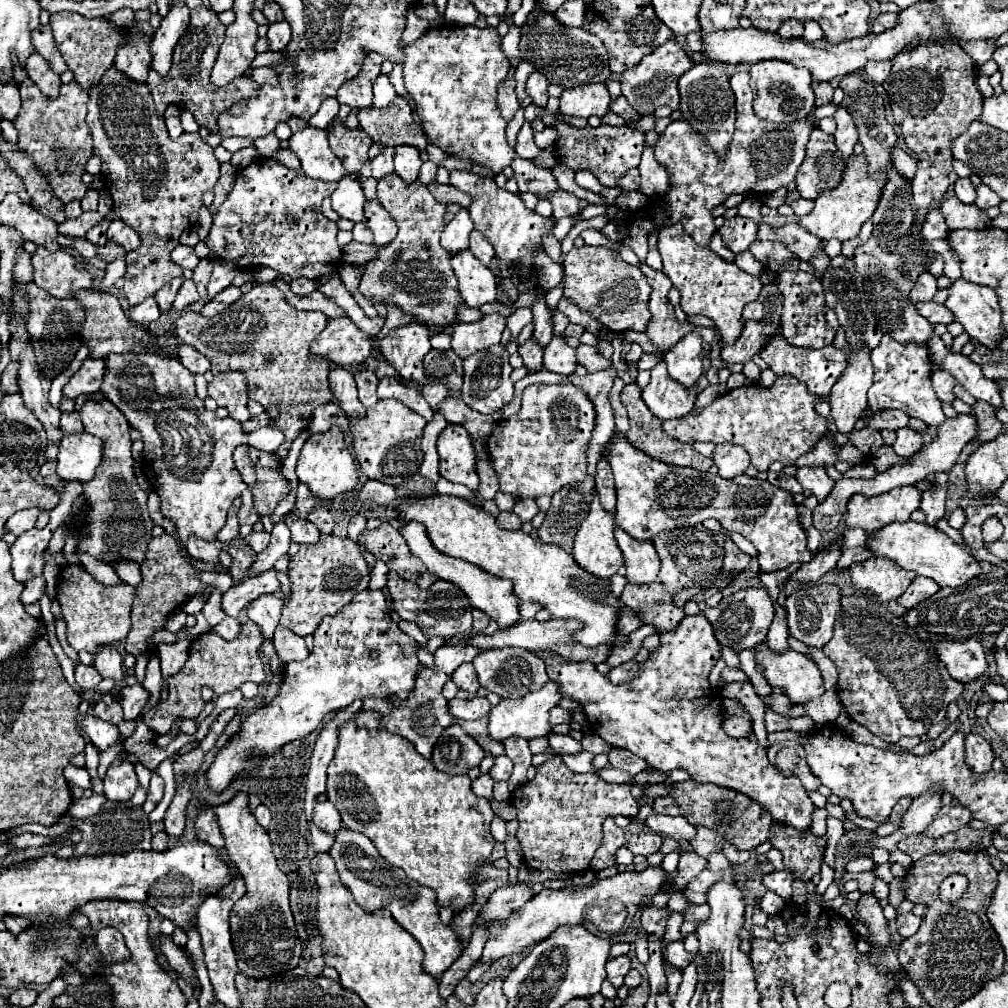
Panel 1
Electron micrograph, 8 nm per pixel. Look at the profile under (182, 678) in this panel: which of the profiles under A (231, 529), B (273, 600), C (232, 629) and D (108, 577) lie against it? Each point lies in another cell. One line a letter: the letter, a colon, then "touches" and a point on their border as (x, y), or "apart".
A: apart
B: touches (259, 628)
C: touches (225, 638)
D: apart

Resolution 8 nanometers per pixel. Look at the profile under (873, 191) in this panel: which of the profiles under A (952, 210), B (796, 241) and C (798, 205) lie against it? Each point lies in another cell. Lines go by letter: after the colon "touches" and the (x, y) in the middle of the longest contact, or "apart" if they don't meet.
A: apart
B: touches (810, 232)
C: touches (811, 210)

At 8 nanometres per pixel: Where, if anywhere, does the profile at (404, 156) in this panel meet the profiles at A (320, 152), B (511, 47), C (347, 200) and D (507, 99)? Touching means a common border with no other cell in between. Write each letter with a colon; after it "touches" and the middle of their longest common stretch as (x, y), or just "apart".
A: apart
B: apart
C: apart
D: apart

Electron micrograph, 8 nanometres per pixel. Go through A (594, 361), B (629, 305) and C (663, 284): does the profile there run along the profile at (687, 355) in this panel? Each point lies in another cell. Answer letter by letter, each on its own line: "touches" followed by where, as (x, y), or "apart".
A: apart
B: apart
C: touches (677, 342)

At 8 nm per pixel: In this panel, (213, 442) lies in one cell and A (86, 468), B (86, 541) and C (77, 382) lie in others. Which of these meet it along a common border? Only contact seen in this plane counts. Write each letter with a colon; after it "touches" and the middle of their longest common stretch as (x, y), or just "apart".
A: apart
B: touches (119, 410)
C: touches (104, 374)

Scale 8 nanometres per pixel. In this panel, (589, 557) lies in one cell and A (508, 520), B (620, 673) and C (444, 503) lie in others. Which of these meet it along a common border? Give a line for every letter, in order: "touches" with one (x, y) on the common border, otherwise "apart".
A: apart
B: apart
C: touches (585, 568)

